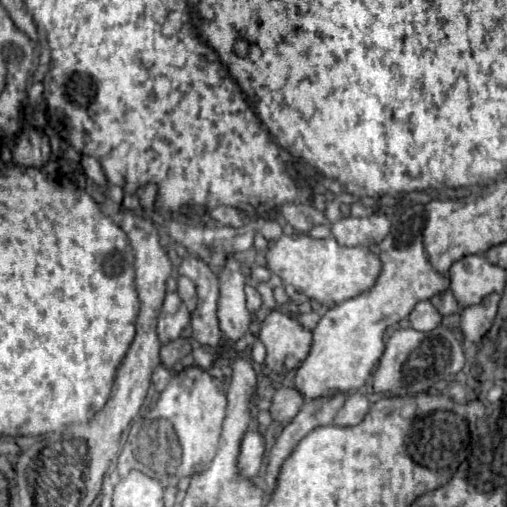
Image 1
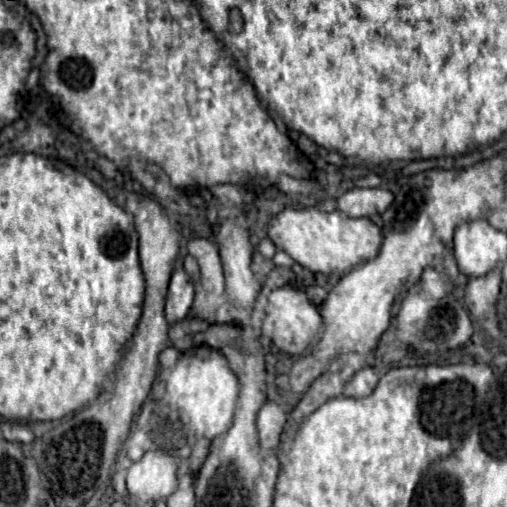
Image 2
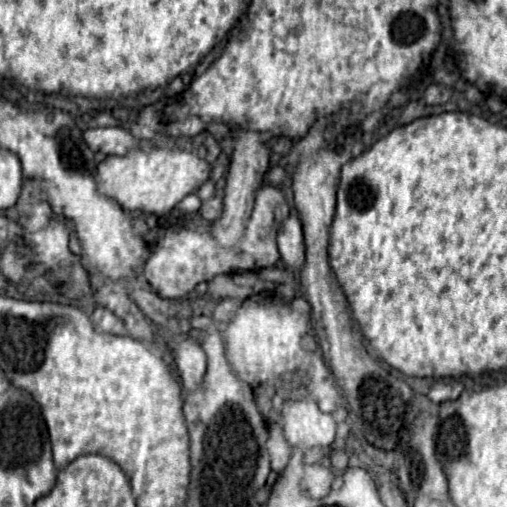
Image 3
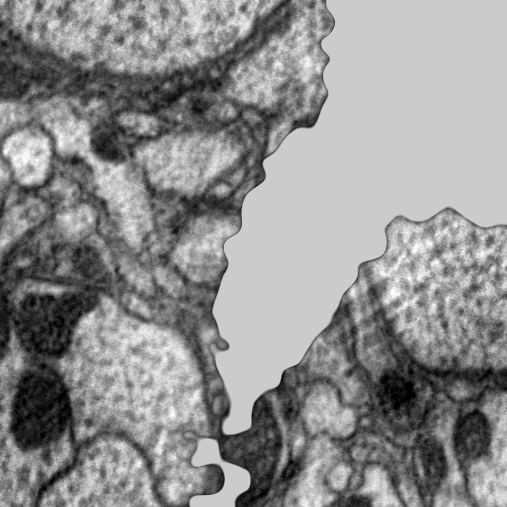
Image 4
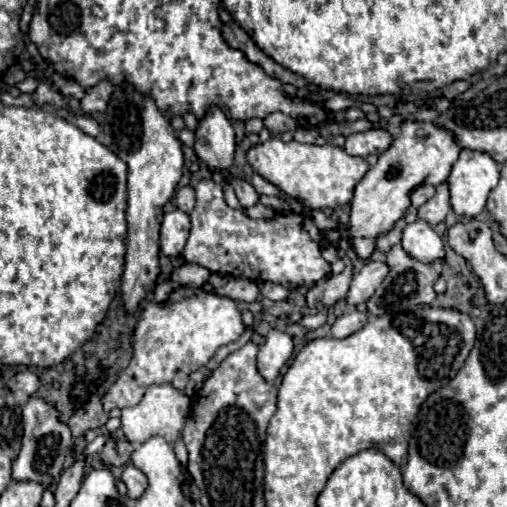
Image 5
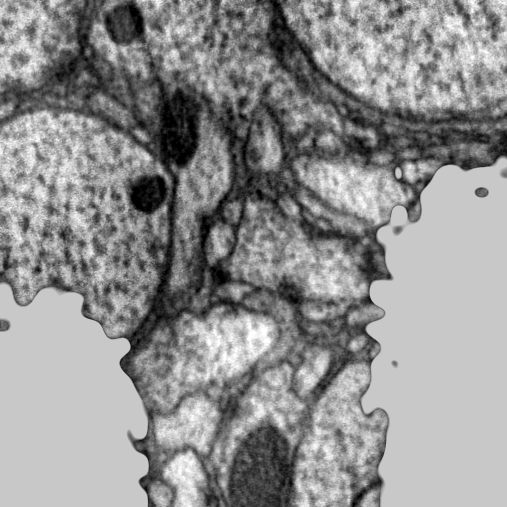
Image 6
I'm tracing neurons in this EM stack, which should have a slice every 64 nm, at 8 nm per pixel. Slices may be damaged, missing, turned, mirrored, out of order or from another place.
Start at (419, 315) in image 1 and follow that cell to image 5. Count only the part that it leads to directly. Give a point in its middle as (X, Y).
(435, 211)

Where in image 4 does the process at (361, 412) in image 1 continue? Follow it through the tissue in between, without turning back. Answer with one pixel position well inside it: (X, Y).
(130, 301)

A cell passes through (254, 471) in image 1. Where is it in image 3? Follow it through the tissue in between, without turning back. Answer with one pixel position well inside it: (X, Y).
(189, 360)

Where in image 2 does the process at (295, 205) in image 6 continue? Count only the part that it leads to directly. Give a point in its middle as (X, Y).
(260, 266)

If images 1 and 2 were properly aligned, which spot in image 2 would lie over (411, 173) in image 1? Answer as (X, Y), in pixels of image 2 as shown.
(410, 144)

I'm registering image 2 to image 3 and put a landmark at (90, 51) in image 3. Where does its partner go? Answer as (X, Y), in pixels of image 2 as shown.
(392, 113)

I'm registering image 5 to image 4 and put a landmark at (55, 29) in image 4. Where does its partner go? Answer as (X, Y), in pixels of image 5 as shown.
(454, 55)

